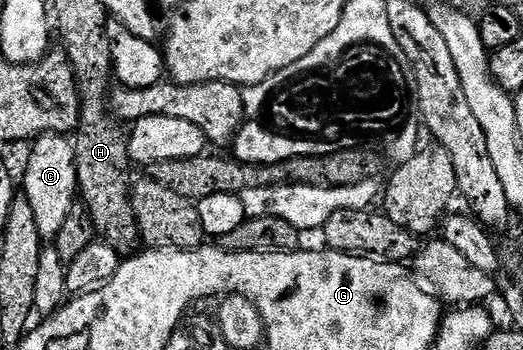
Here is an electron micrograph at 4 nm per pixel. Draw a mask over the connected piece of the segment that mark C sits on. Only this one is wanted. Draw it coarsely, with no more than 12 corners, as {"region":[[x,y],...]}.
{"region":[[37,137],[22,194],[50,242],[78,194],[74,145]]}

